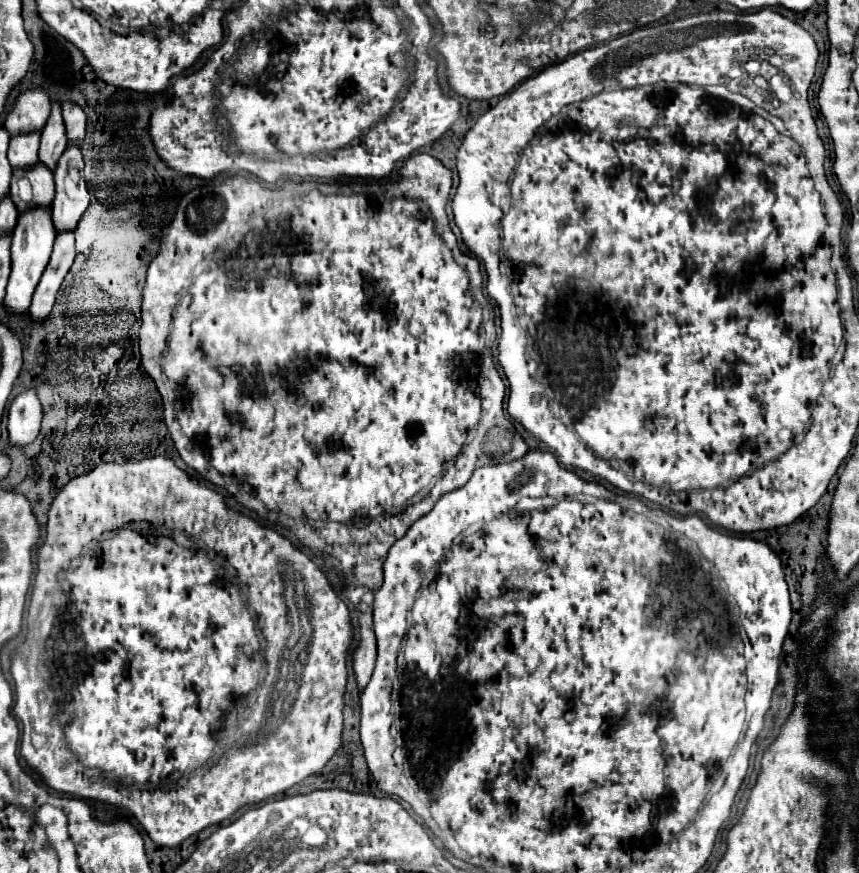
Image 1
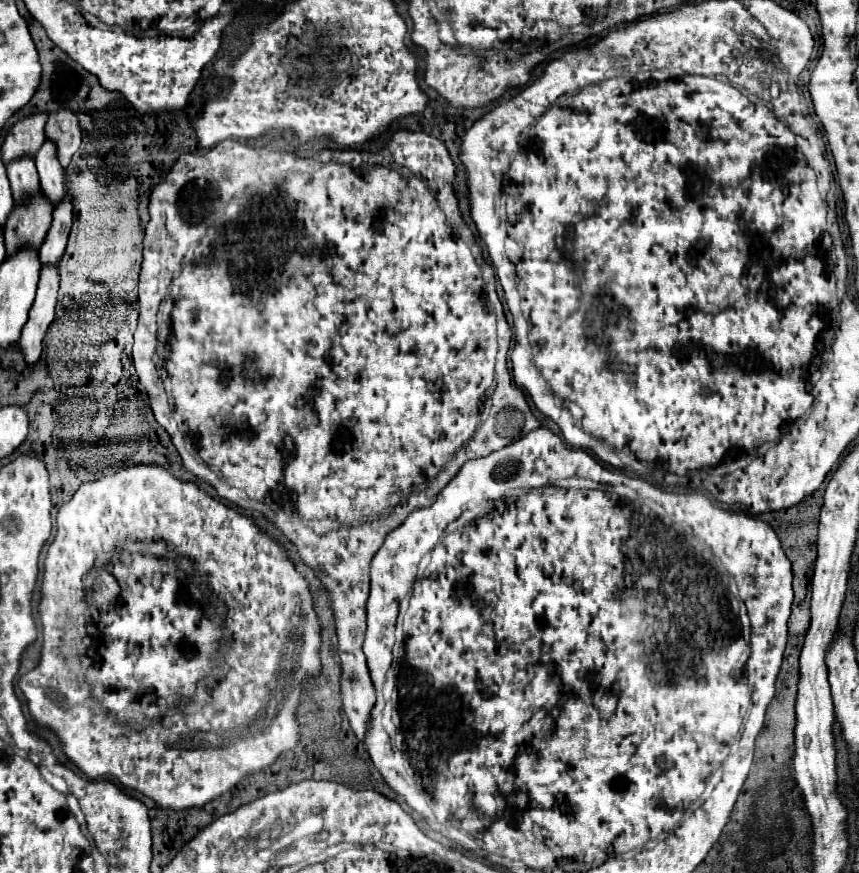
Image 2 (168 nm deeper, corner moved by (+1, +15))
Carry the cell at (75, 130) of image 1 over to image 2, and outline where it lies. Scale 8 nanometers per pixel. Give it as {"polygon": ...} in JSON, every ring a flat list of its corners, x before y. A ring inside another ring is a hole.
{"polygon":[[61,109,49,115,47,125,45,125,45,135,51,143,57,147,57,159,63,169,71,163,71,157,81,145,81,129,79,129,79,119,77,113,69,109]]}

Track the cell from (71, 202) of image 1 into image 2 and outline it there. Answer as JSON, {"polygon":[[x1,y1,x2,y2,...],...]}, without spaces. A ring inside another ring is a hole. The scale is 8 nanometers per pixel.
{"polygon":[[67,195,65,201,61,201,63,205,53,209,53,223,51,229,39,249,39,263,43,265,53,265,59,263,65,255,65,245,67,245,67,237,69,237,69,229,71,229,71,197]]}

